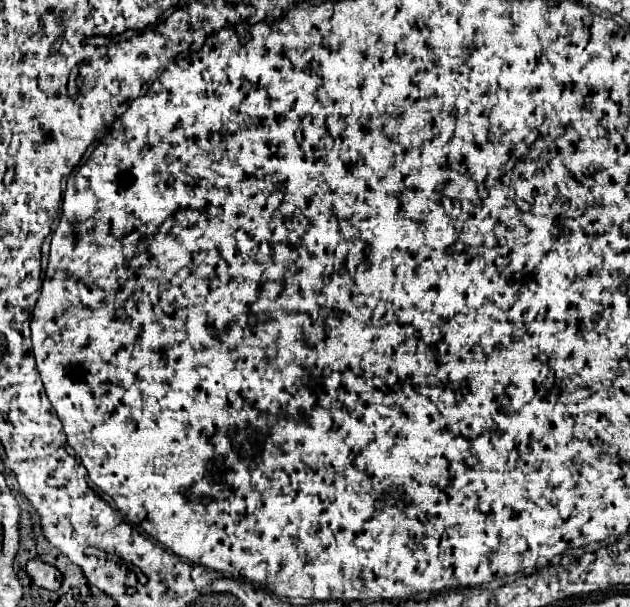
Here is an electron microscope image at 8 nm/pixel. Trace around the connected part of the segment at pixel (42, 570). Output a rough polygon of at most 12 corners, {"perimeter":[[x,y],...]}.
{"perimeter":[[39,558],[27,562],[27,574],[45,590],[59,590],[61,572]]}

